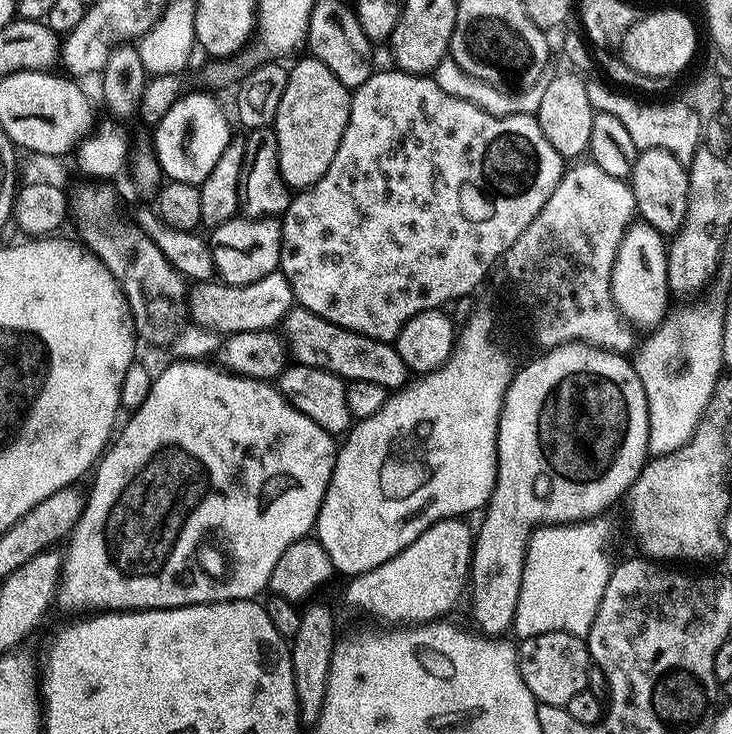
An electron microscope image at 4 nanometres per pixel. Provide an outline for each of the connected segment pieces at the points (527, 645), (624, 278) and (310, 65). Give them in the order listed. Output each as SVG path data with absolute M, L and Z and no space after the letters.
M543 632L537 636L525 636L518 644L518 659L522 682L530 690L530 694L541 704L563 708L568 705L574 694L582 694L589 687L588 672L594 667L585 637L575 636L569 632Z
M632 222L618 246L612 267L612 302L629 325L637 329L659 325L669 311L668 244L665 237L647 222Z
M311 54L305 57L288 68L286 91L282 94L274 121L278 166L282 178L292 190L311 188L322 174L326 174L326 170L330 170L342 134L346 134L352 109L352 92L330 72L330 66Z

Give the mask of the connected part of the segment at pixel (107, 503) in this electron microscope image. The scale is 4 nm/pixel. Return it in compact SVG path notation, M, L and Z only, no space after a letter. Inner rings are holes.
M184 358L180 364L172 364L165 370L161 376L157 375L150 386L150 394L146 394L146 402L131 413L128 425L124 429L119 429L118 435L111 441L110 447L101 455L98 463L95 465L94 473L96 477L92 480L92 493L87 493L84 501L84 509L78 518L78 522L72 527L70 535L67 537L68 553L65 551L62 556L62 571L58 583L59 599L64 599L66 603L73 604L78 611L84 612L87 608L90 610L147 610L150 608L188 608L192 604L217 604L223 600L250 600L259 597L260 591L268 588L268 579L274 574L274 566L278 566L278 558L286 554L286 546L290 546L295 540L305 539L315 529L316 519L320 513L320 507L324 501L324 495L328 489L328 483L332 477L332 471L336 465L336 454L338 444L333 433L322 430L318 422L306 418L293 404L289 402L283 394L280 393L279 387L263 380L252 380L248 376L234 376L231 372L221 370L219 367L207 368L204 364L192 364L191 359Z

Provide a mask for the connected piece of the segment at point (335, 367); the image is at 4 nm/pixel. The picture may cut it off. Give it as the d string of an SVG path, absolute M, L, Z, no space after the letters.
M293 306L285 314L283 328L282 340L295 363L320 368L345 381L378 382L378 386L389 390L399 390L409 383L410 370L406 362L402 362L402 354L398 354L395 343L351 332L299 306Z

